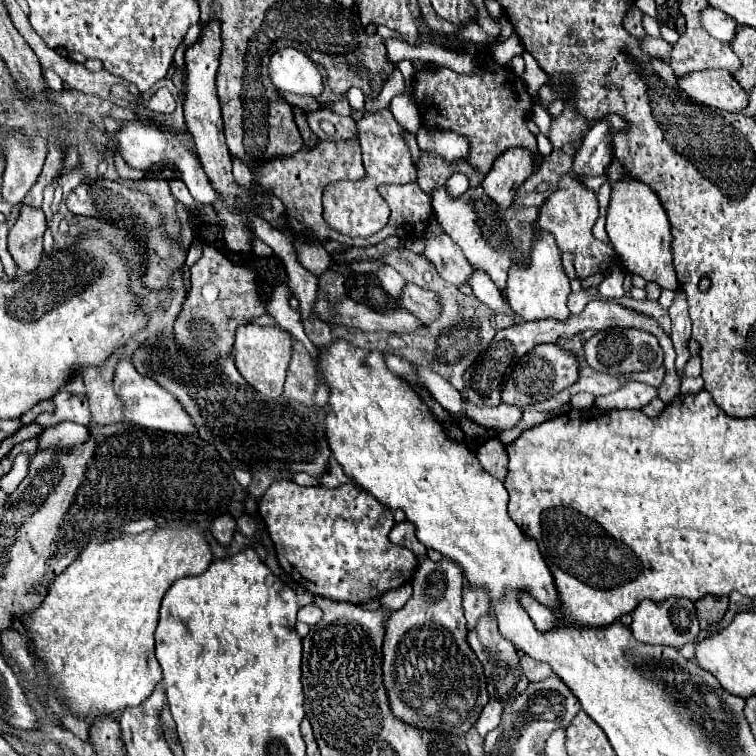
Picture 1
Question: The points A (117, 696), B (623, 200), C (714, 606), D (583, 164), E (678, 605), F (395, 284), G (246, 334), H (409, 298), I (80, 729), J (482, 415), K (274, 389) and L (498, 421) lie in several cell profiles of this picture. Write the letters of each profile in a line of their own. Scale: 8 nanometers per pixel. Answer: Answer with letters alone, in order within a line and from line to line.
A
B
C
D
E
F
G K
H
I
J L

